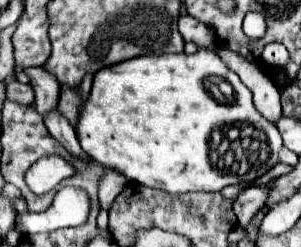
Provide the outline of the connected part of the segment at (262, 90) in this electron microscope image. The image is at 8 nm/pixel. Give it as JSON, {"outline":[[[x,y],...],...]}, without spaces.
{"outline":[[[215,47],[213,51],[251,89],[253,103],[255,103],[257,111],[265,119],[269,119],[271,123],[277,123],[281,119],[281,95],[279,95],[277,85],[273,85],[271,77],[261,67],[257,67],[255,63],[245,61],[245,58],[241,57],[241,55],[233,53],[233,51],[225,49],[225,47]]]}

